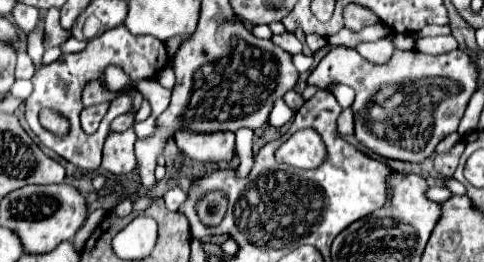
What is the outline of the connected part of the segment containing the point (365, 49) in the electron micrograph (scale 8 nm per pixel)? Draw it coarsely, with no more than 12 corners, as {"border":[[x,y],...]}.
{"border":[[392,35],[376,43],[358,43],[356,51],[370,63],[392,59]]}

